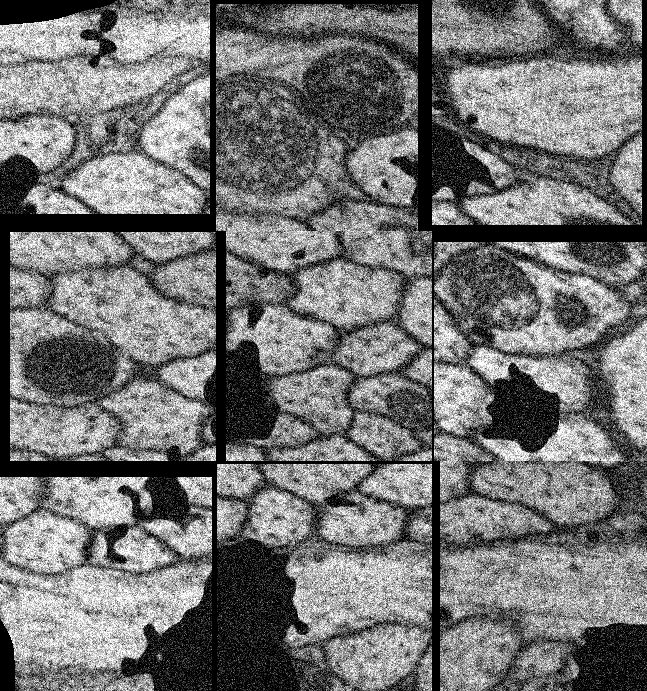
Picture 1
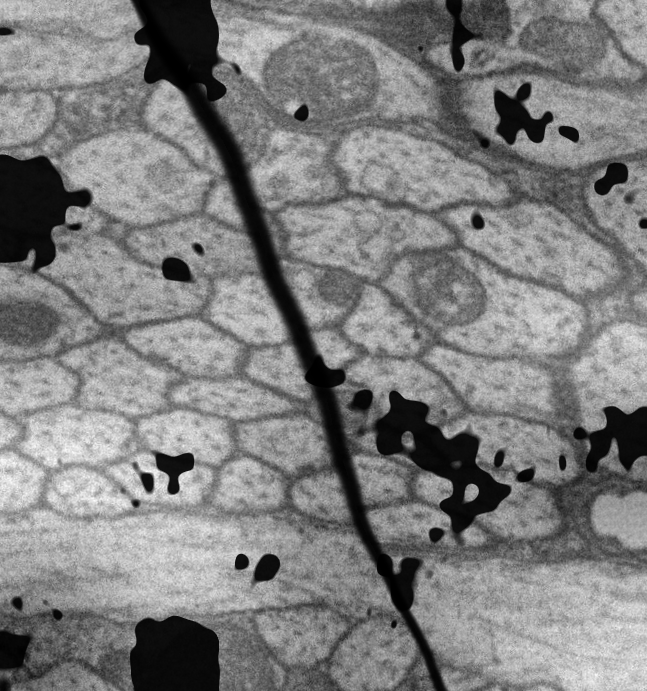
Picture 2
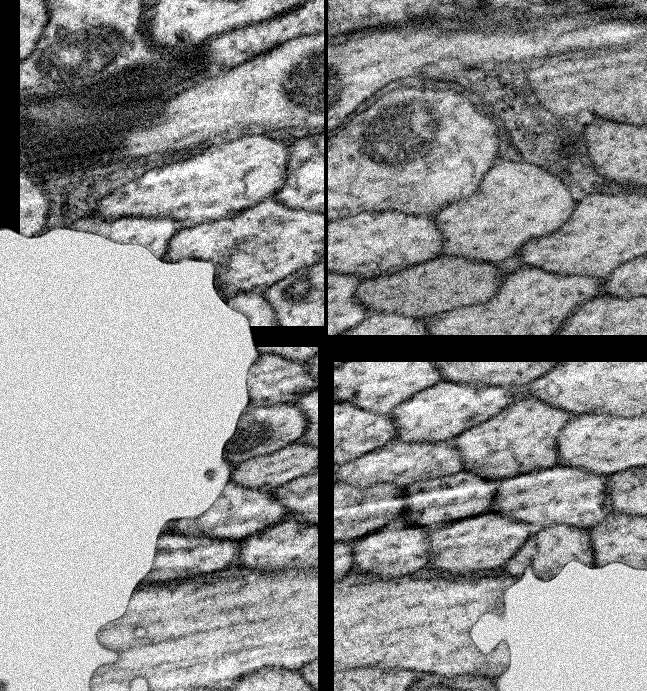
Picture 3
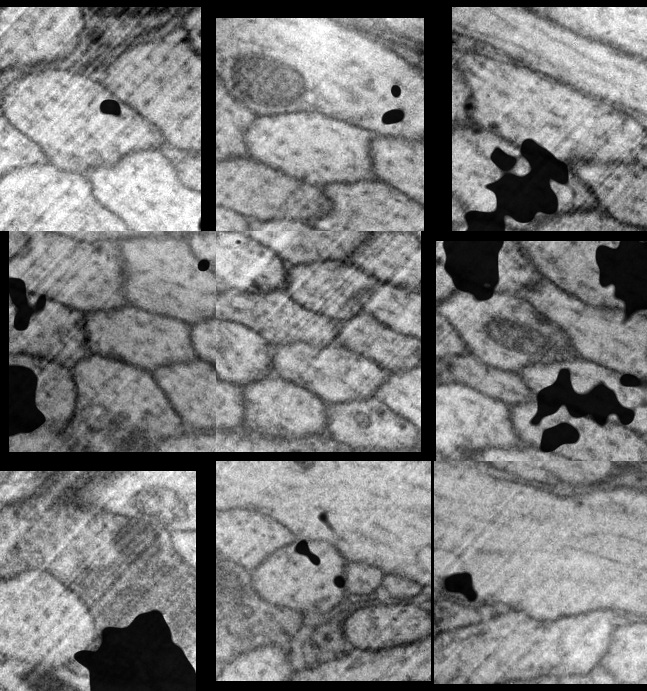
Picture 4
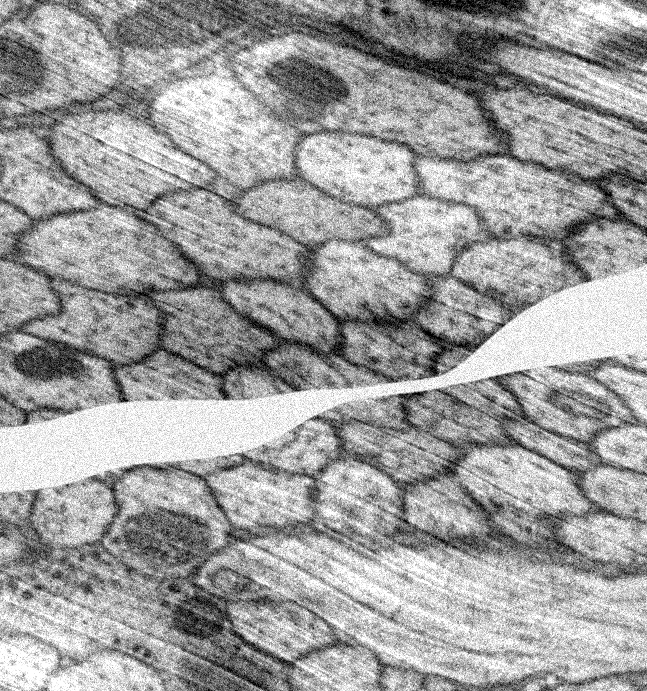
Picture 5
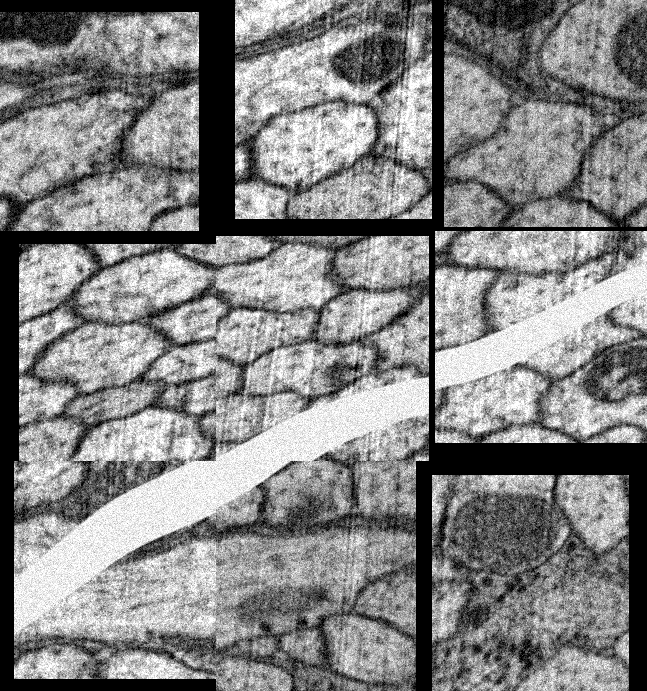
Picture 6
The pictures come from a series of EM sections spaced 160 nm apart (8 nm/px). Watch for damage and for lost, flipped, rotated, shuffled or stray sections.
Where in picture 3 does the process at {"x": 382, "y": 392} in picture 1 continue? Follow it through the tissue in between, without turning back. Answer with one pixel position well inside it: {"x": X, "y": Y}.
{"x": 250, "y": 431}

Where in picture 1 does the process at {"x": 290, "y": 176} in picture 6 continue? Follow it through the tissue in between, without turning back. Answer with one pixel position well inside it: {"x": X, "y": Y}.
{"x": 288, "y": 240}

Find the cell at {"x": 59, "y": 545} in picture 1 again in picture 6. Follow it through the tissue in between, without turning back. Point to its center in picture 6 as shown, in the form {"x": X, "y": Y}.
{"x": 592, "y": 497}

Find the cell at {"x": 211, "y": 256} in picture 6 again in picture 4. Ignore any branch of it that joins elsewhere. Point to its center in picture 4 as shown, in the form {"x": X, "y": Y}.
{"x": 371, "y": 216}

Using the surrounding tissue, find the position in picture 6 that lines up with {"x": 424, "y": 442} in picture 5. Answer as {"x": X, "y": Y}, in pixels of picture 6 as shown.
{"x": 246, "y": 398}

